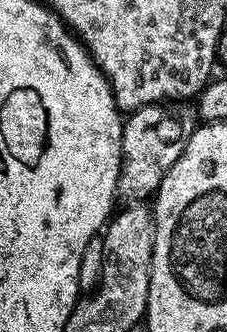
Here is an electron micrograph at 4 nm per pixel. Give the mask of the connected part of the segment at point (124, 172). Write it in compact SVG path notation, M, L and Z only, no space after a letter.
M186 101L153 103L129 112L122 125L122 164L118 178L118 194L127 204L147 200L157 191L164 173L176 165L184 145L199 126L200 116Z

